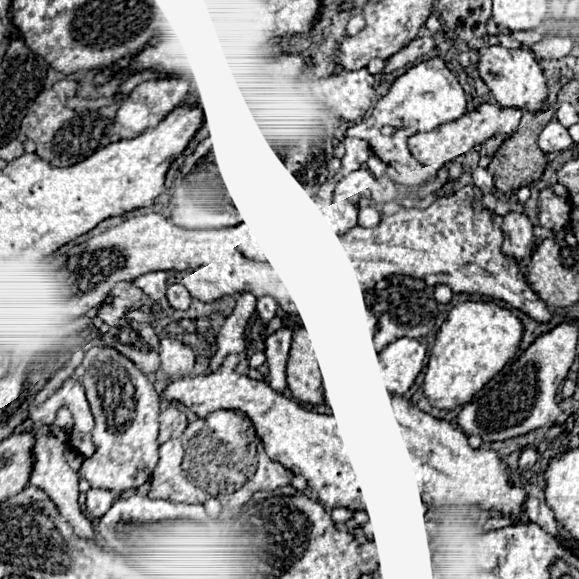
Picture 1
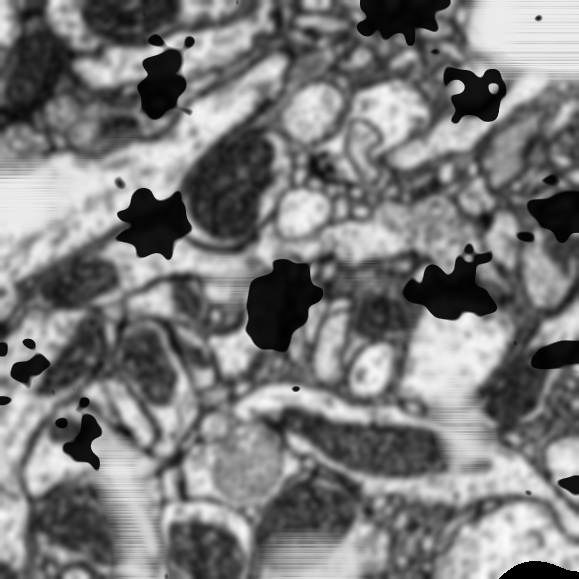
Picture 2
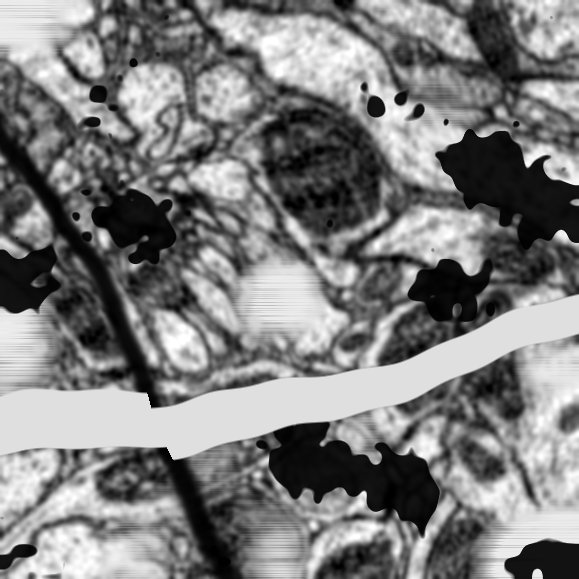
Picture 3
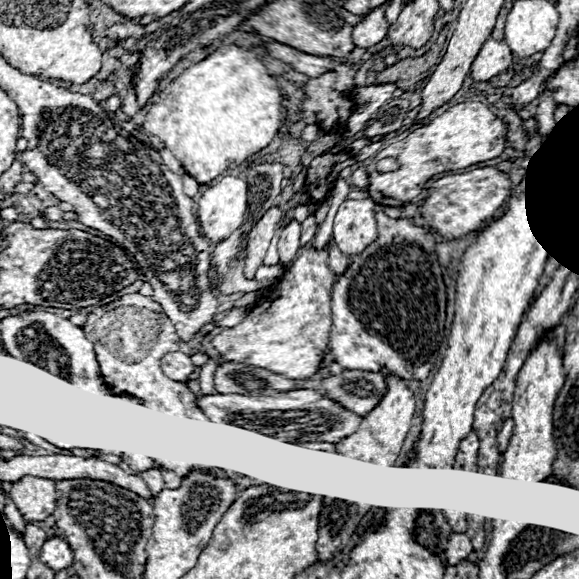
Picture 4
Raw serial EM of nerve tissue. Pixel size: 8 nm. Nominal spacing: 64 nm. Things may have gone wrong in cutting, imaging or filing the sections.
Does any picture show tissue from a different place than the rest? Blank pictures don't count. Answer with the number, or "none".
none

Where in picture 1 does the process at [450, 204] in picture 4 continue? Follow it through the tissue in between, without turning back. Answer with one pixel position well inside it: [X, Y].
[345, 95]

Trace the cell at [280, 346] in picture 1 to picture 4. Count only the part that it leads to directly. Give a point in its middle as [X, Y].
[289, 242]

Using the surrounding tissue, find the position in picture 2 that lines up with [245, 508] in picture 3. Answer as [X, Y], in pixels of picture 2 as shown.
[308, 493]

